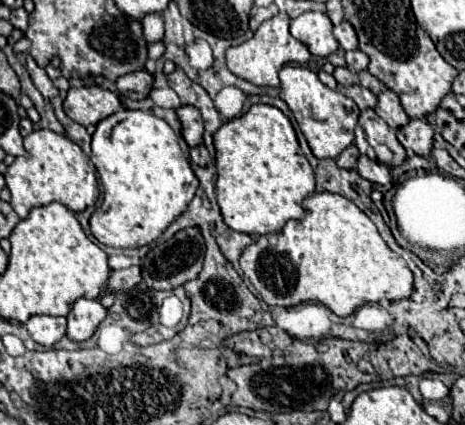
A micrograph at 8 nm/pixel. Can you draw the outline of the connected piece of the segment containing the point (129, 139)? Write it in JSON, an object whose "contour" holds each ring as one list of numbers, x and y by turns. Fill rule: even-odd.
{"contour":[[121,109,97,123,91,159,103,185,103,205,91,215,93,237,109,247,127,249,157,241,187,209,199,181,179,147,175,131,147,111],[113,121,119,121,113,127]]}

